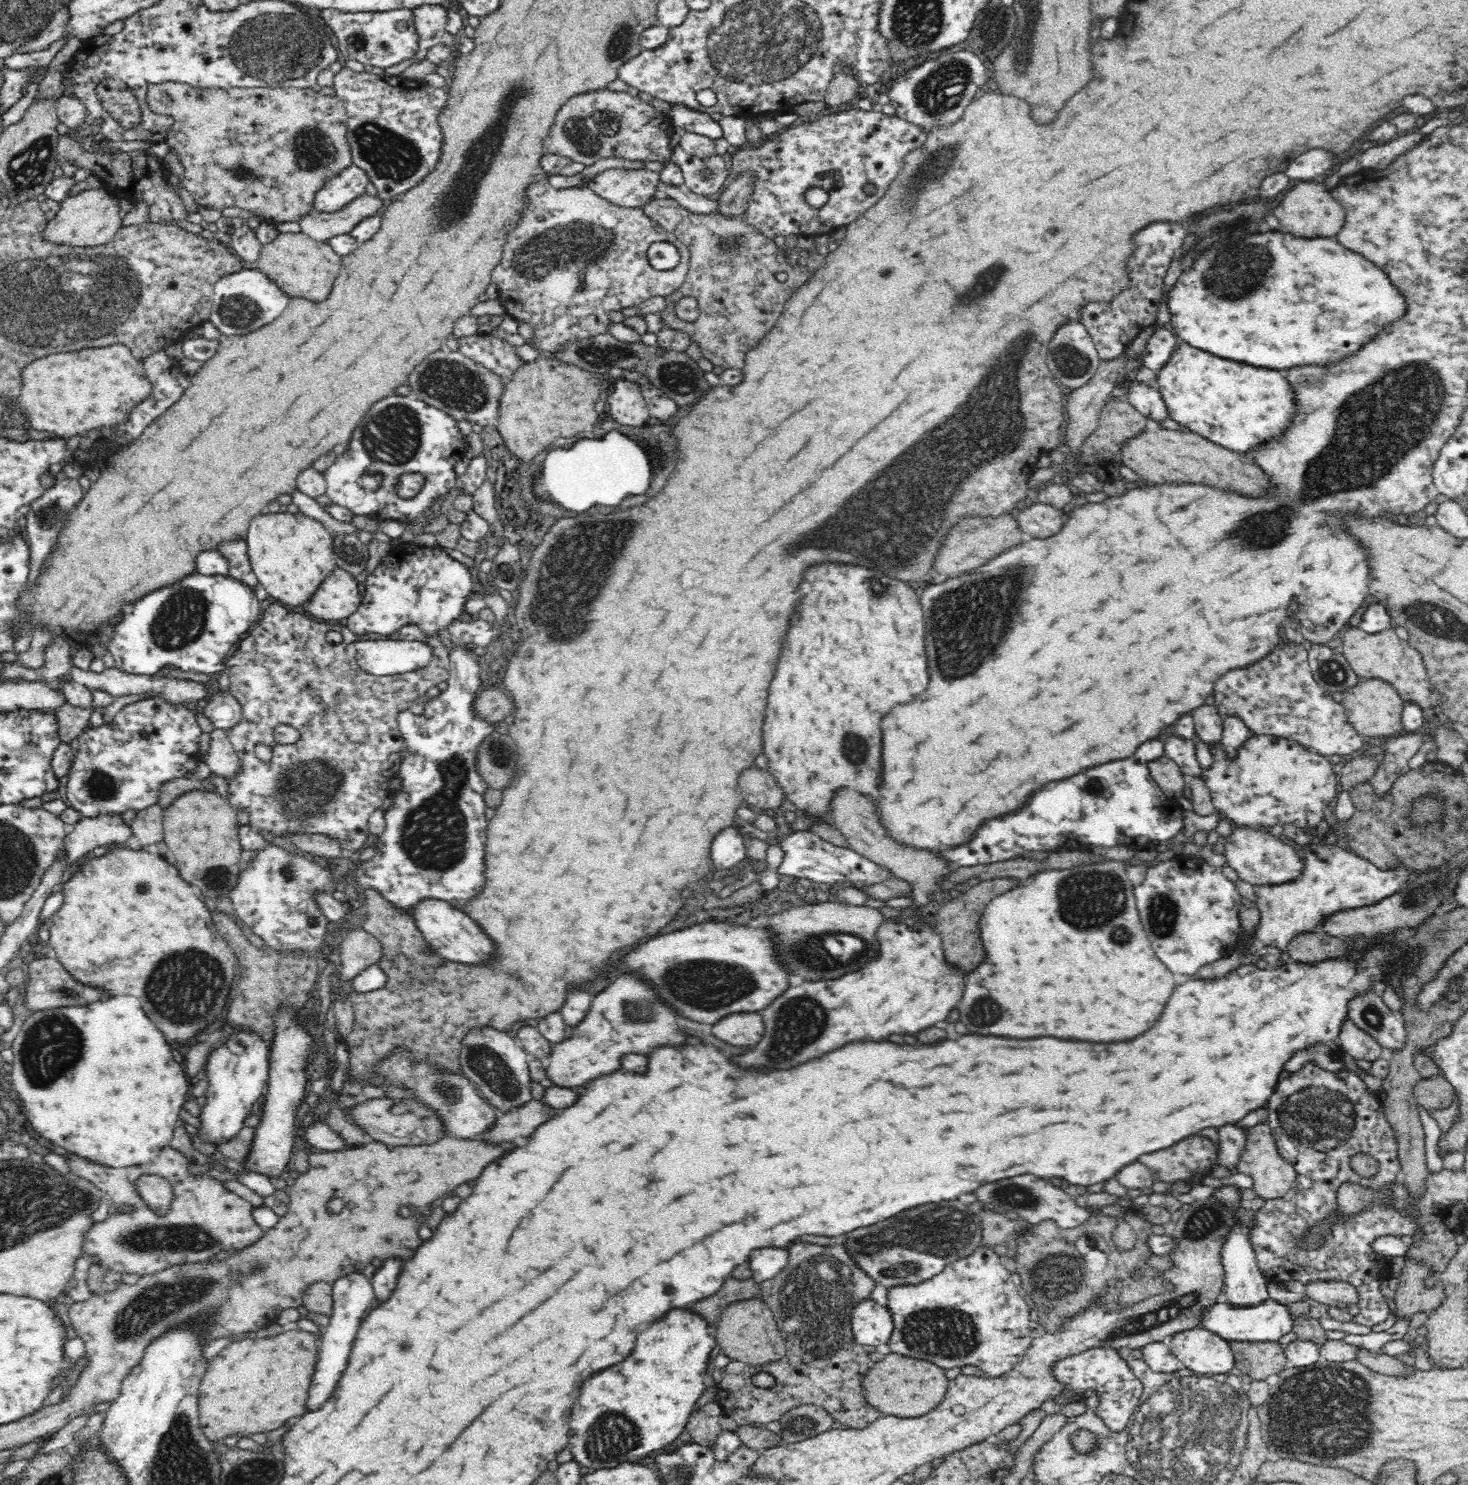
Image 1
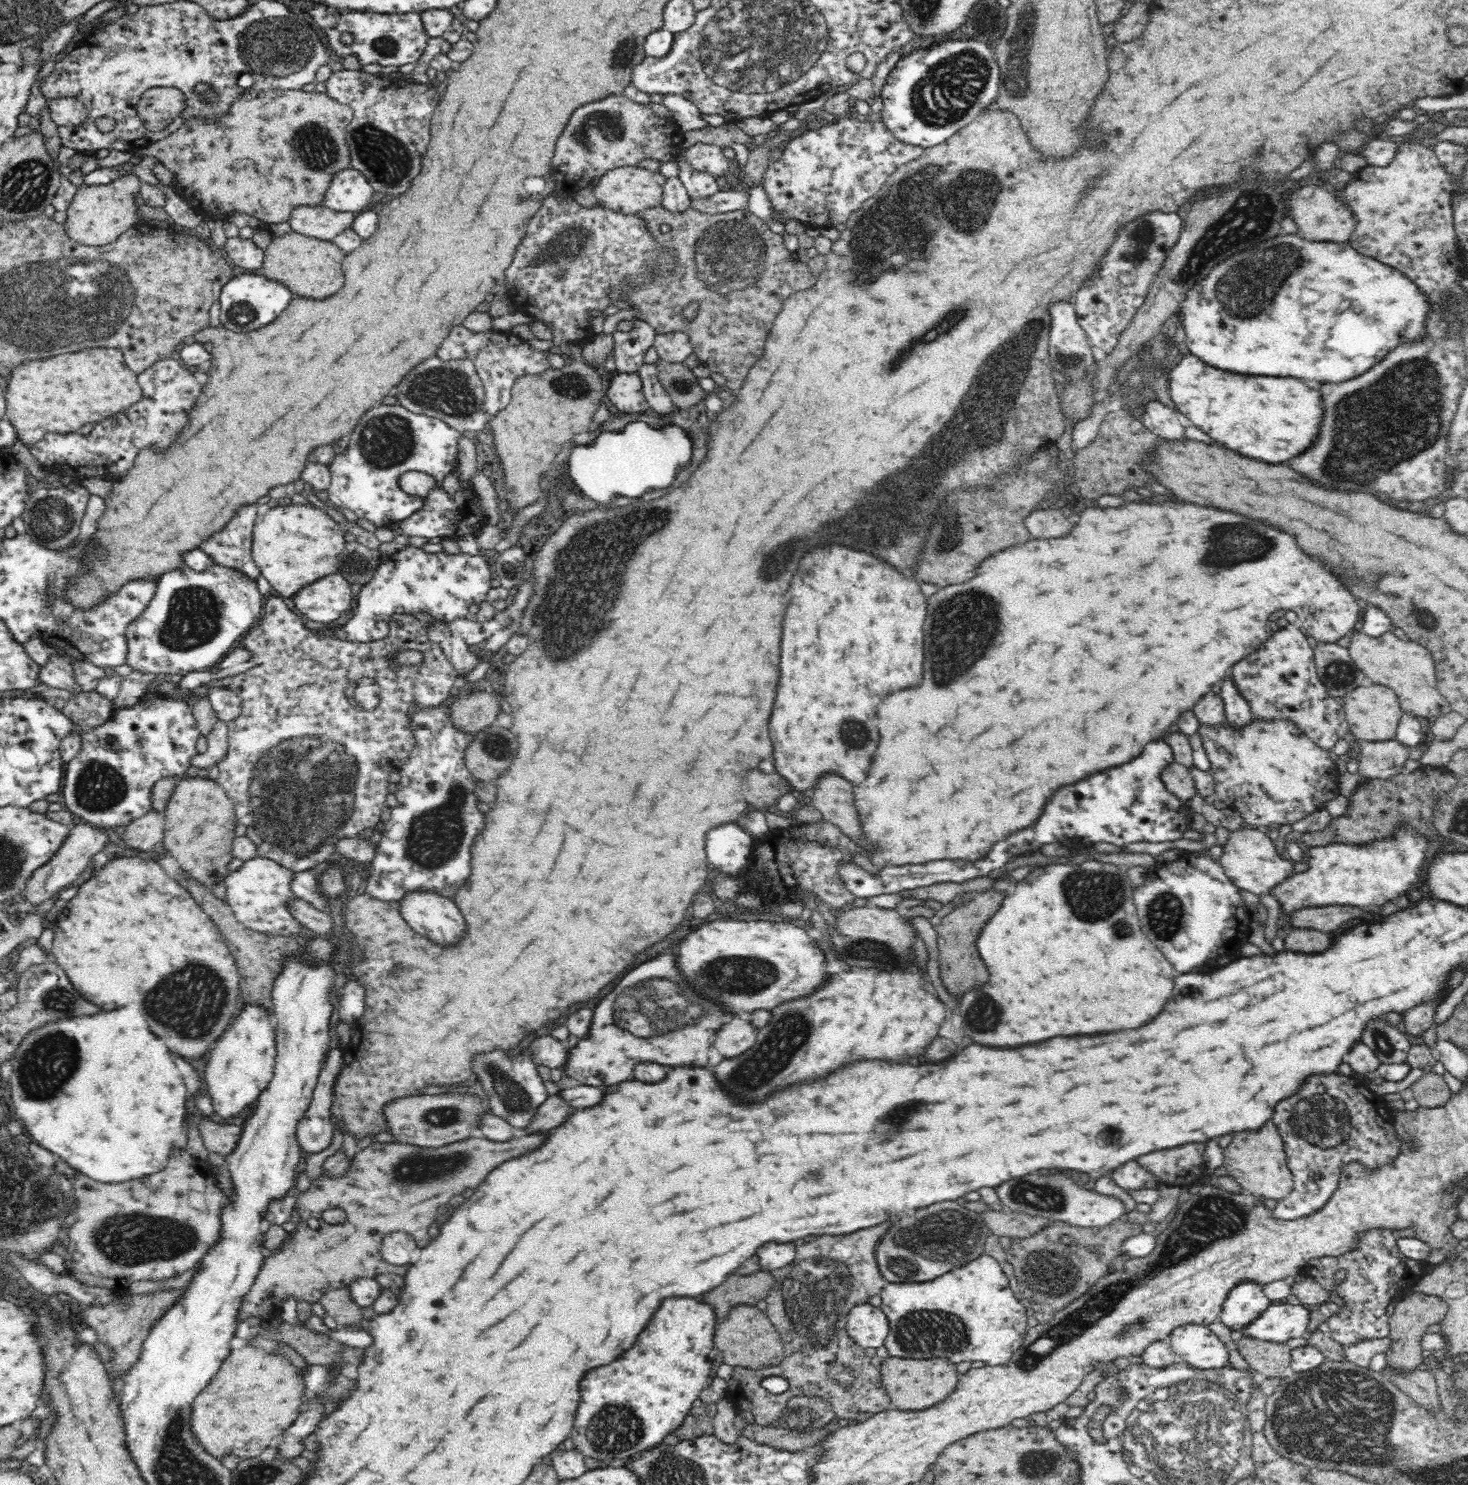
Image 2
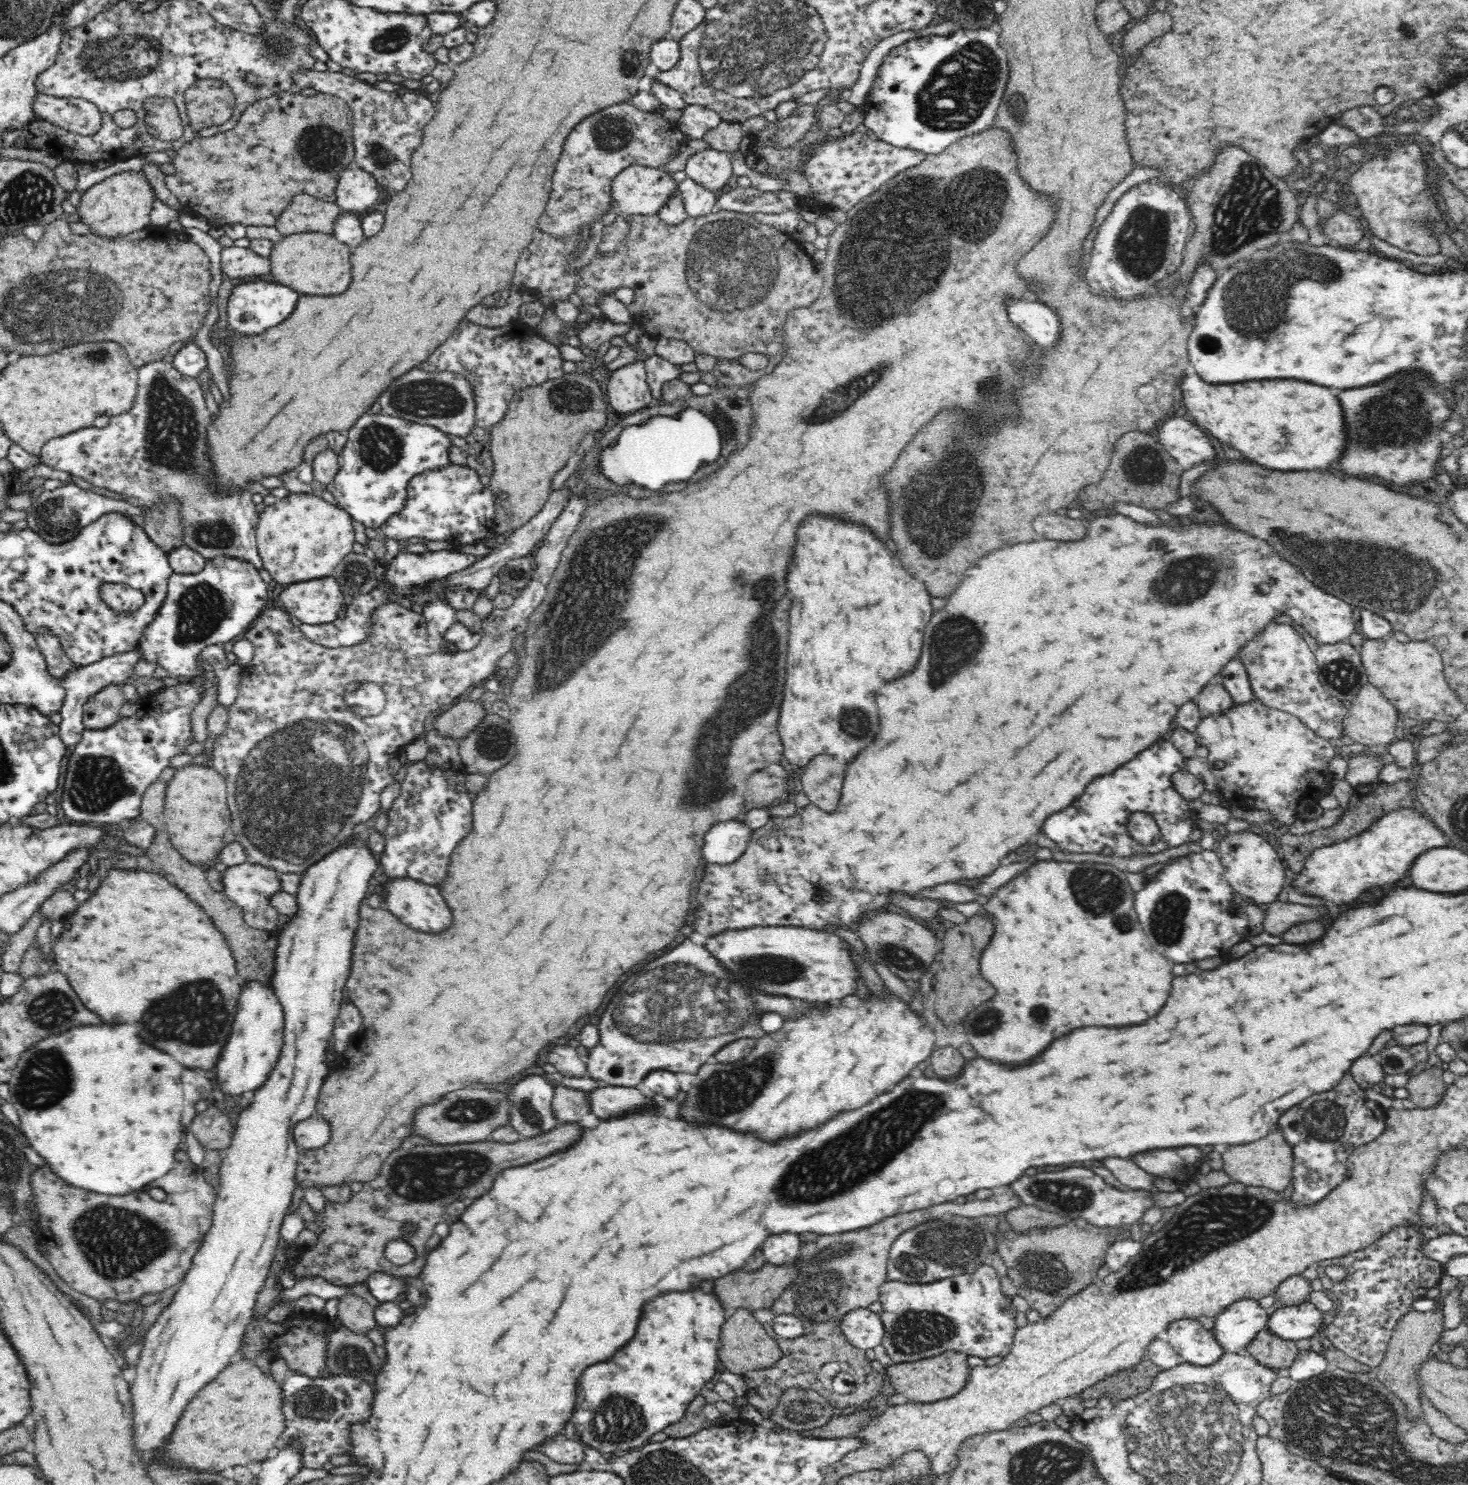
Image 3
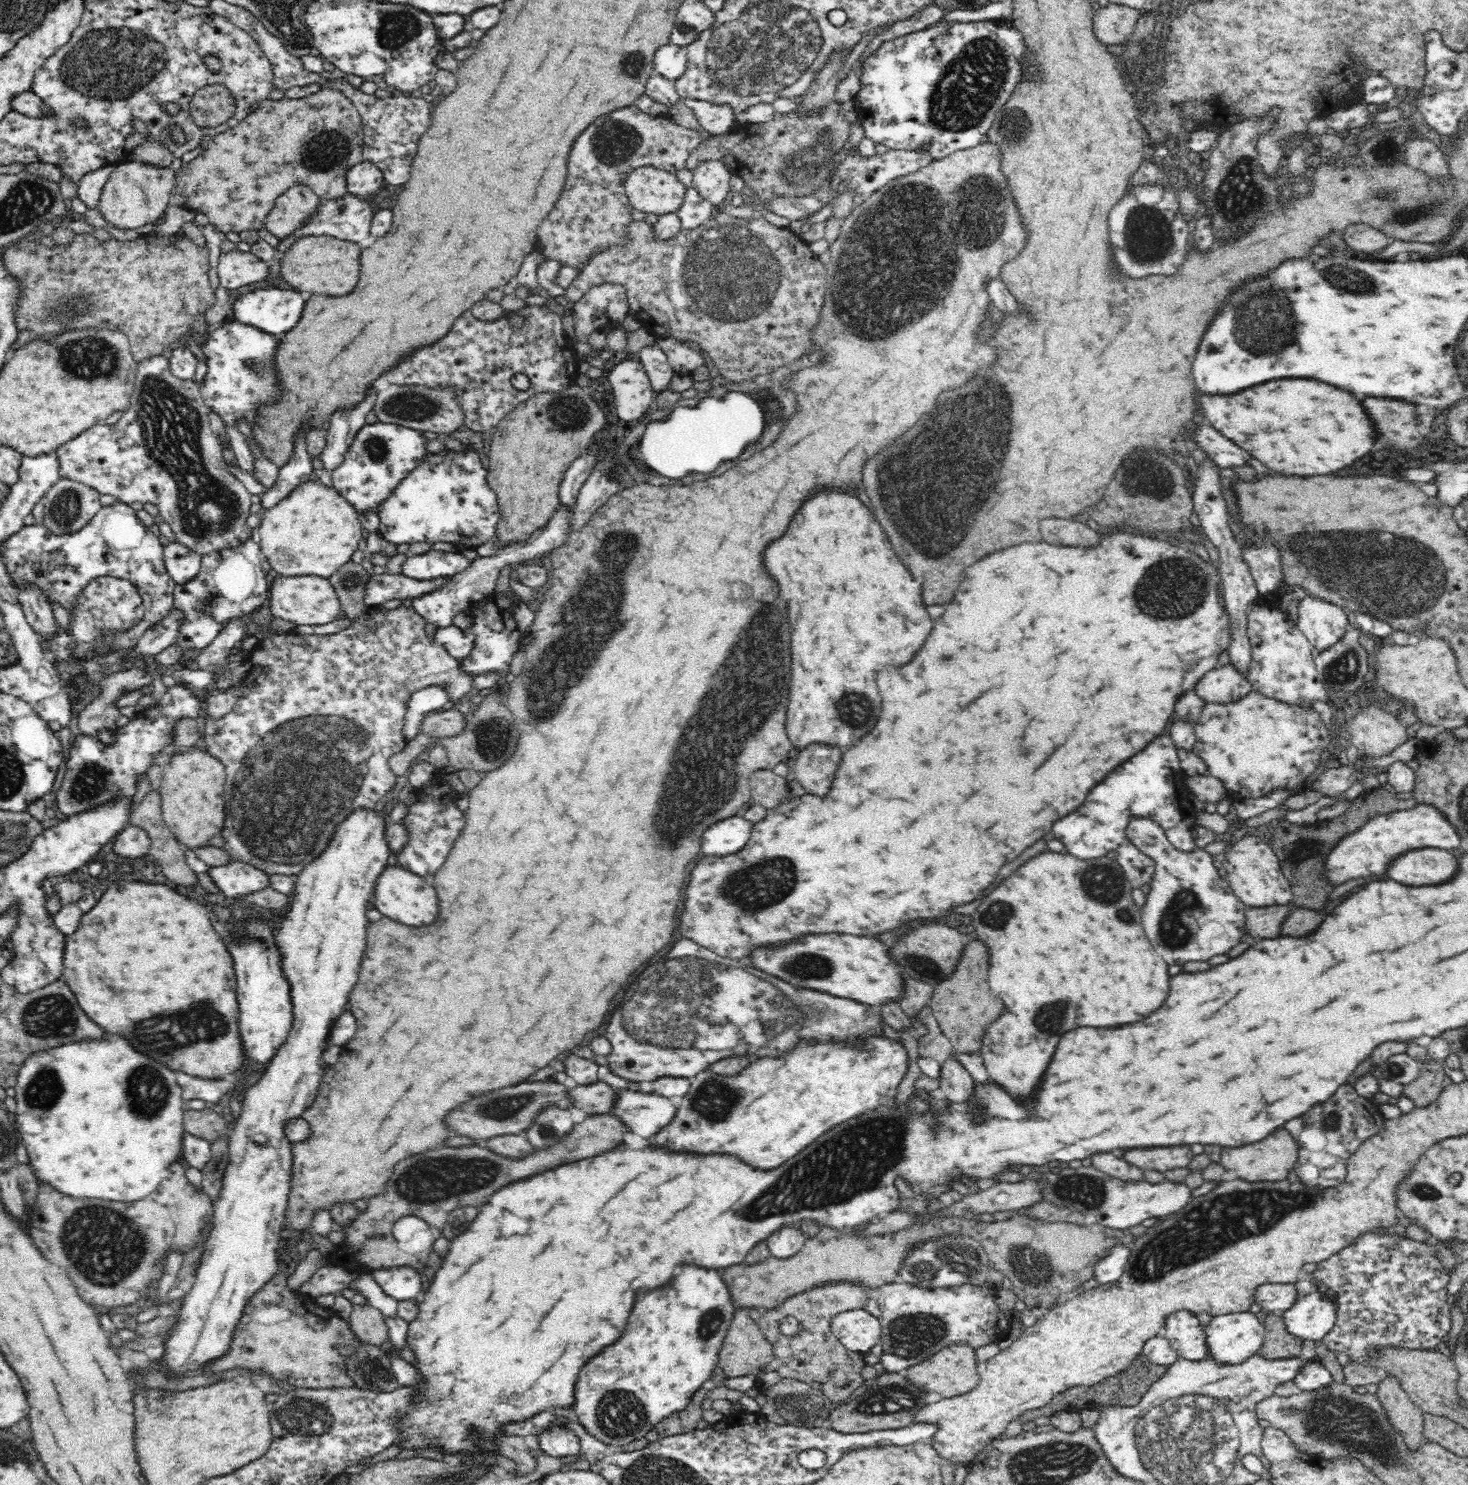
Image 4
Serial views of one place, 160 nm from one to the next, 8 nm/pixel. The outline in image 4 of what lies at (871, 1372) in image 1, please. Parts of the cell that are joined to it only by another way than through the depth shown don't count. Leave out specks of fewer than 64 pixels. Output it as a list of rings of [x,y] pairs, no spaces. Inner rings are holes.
[[[956,1342],[956,1344],[943,1348],[926,1360],[904,1369],[902,1375],[916,1388],[926,1393],[936,1392],[942,1398],[952,1398],[956,1395],[967,1393],[977,1385],[979,1382],[977,1366],[975,1349],[964,1345],[962,1342]]]

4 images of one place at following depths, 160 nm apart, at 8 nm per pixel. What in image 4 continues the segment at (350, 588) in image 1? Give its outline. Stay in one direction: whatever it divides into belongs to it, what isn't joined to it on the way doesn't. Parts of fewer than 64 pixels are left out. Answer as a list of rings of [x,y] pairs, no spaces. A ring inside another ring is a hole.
[[[276,577],[269,587],[269,614],[296,625],[328,624],[338,619],[341,604],[335,587],[326,578],[321,577]]]

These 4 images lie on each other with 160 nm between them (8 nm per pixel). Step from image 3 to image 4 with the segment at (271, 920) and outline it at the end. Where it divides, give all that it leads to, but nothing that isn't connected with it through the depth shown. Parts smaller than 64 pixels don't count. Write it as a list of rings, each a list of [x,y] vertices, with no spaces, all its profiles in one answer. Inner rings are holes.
[[[233,860],[226,866],[210,867],[207,873],[221,892],[230,898],[243,900],[271,886],[270,875],[247,862]]]

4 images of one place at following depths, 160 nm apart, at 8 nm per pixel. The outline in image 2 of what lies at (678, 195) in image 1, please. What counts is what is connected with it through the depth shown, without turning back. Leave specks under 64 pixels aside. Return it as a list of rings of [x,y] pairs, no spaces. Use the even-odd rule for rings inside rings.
[[[723,188],[706,198],[689,198],[690,207],[706,214],[724,214],[742,208],[748,208],[750,192],[743,189]]]

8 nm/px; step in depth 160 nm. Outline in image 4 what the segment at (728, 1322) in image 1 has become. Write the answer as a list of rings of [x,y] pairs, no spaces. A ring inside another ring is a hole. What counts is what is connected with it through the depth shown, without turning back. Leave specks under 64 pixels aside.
[[[736,1309],[733,1312],[732,1322],[723,1340],[717,1364],[727,1377],[758,1375],[758,1372],[774,1360],[774,1347],[757,1326],[757,1321],[748,1314],[747,1309]]]

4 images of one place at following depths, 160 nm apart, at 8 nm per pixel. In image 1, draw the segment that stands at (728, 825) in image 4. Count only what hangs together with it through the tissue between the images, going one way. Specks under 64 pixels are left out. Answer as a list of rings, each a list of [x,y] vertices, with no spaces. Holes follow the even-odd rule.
[[[732,826],[726,828],[720,836],[716,836],[716,842],[712,844],[712,862],[715,875],[732,870],[737,864],[746,860],[744,839],[741,834]]]

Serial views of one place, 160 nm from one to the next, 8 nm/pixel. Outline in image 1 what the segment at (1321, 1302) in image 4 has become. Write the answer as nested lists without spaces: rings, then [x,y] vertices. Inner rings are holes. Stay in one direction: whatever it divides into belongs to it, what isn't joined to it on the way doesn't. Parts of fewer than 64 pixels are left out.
[[[1272,1298],[1254,1306],[1238,1306],[1222,1299],[1203,1306],[1199,1318],[1200,1328],[1208,1330],[1225,1341],[1264,1342],[1278,1341],[1292,1331],[1290,1310],[1286,1305]]]

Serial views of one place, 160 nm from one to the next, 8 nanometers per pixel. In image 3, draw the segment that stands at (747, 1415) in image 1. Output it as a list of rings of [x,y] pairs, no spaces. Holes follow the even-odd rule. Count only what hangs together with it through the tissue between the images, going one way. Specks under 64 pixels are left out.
[[[1007,1187],[1005,1193],[992,1195],[988,1199],[974,1199],[962,1204],[954,1201],[943,1202],[925,1209],[895,1214],[872,1228],[856,1230],[852,1234],[818,1236],[812,1244],[802,1246],[794,1262],[797,1270],[795,1277],[770,1305],[769,1310],[774,1317],[782,1314],[794,1316],[804,1326],[804,1332],[794,1338],[784,1338],[774,1334],[772,1326],[764,1323],[767,1333],[779,1344],[782,1356],[773,1367],[750,1370],[744,1374],[747,1402],[760,1412],[774,1411],[780,1398],[790,1389],[814,1390],[838,1410],[856,1411],[874,1402],[884,1392],[885,1371],[876,1372],[870,1367],[871,1360],[865,1355],[865,1350],[857,1349],[848,1342],[846,1335],[841,1331],[841,1322],[844,1322],[844,1316],[849,1310],[869,1308],[872,1302],[879,1300],[880,1287],[887,1281],[889,1250],[896,1237],[914,1225],[937,1219],[944,1214],[960,1214],[979,1220],[983,1216],[1007,1213],[1018,1206],[1020,1206],[1018,1197]],[[828,1362],[846,1362],[853,1368],[855,1372],[853,1391],[839,1394],[824,1387],[824,1384],[832,1383],[826,1374],[820,1372],[821,1367]]]

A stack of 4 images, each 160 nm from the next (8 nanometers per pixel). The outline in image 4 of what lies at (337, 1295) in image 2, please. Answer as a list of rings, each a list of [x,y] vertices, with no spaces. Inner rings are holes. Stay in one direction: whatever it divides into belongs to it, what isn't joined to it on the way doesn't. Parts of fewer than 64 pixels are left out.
[[[352,1304],[352,1311],[348,1314],[348,1325],[354,1335],[369,1343],[381,1345],[389,1339],[384,1316],[371,1305]]]

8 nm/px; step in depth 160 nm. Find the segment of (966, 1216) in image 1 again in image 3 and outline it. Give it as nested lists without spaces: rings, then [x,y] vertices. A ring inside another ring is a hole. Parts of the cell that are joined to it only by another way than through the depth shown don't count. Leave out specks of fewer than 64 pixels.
[[[950,1213],[950,1218],[938,1217],[914,1225],[896,1237],[891,1244],[887,1262],[887,1280],[907,1283],[931,1283],[938,1279],[951,1277],[957,1274],[972,1273],[974,1268],[987,1262],[988,1242],[986,1230],[980,1226],[977,1218],[970,1218],[960,1214]]]

